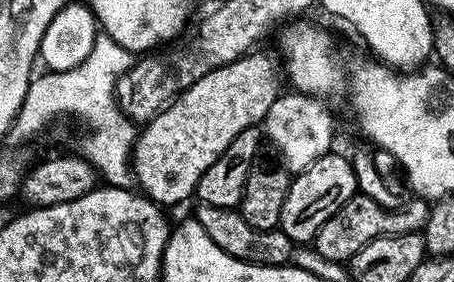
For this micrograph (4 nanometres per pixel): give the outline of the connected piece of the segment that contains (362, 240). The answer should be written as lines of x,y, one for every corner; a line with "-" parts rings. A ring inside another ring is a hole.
356,193
321,229
317,229
317,237
313,240
313,248
327,263
350,264
351,258
365,245
369,245
378,239
396,239
399,235
413,233
414,231
422,232
423,226
427,224
427,212
429,210
428,200
418,197
412,198
412,203
404,202
398,209
390,211
377,201
373,201
369,196
-
407,203
407,204
406,204

